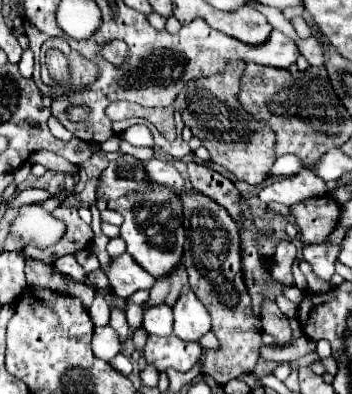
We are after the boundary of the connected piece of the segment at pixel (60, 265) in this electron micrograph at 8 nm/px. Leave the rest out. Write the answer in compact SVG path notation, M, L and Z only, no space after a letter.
M63 256L63 258L59 258L55 262L55 270L61 276L65 276L65 278L69 278L73 282L87 282L88 272L75 260L75 256Z

